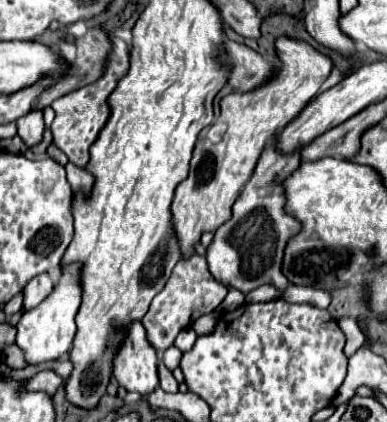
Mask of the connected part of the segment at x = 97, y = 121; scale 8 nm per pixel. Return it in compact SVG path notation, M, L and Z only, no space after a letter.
M110 33L110 43L112 43L112 49L106 57L106 67L104 67L102 77L98 81L94 81L78 91L72 91L66 97L60 97L52 103L52 109L56 113L52 127L50 127L54 143L78 167L84 167L88 163L88 149L96 141L100 129L108 121L108 103L106 103L108 93L112 93L114 85L118 83L118 77L122 77L122 73L126 73L126 69L128 69L128 53L130 53L128 45L122 39L118 39L114 33Z

